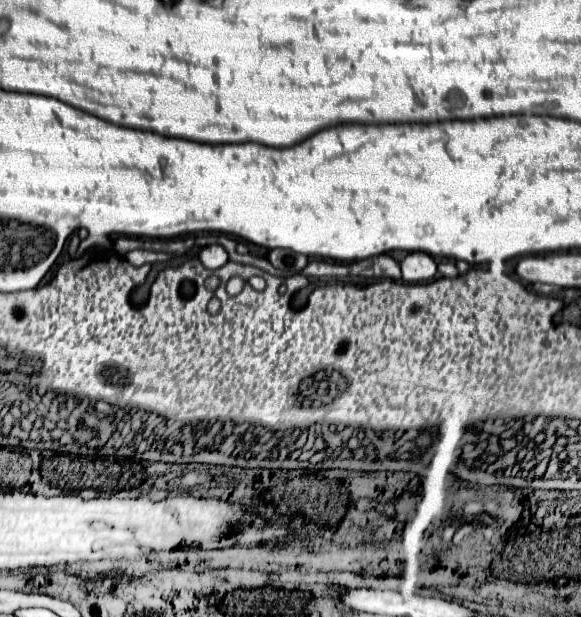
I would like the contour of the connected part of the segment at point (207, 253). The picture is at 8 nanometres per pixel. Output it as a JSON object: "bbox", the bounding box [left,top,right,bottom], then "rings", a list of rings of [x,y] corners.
{"bbox":[197,244,229,270],"rings":[[[213,244],[213,246],[203,248],[197,256],[199,256],[201,264],[203,264],[205,268],[209,268],[209,270],[217,270],[217,268],[221,268],[221,266],[229,260],[225,248],[219,246],[219,244]]]}

